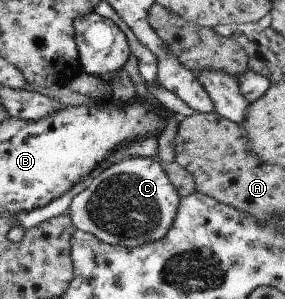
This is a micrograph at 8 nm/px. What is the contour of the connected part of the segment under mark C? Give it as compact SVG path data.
M130 157L106 167L92 177L84 190L72 198L64 213L68 214L68 218L79 231L90 233L98 240L112 246L116 244L124 248L134 248L145 242L164 238L176 216L180 198L181 196L176 194L176 190L168 182L161 162L156 157Z

